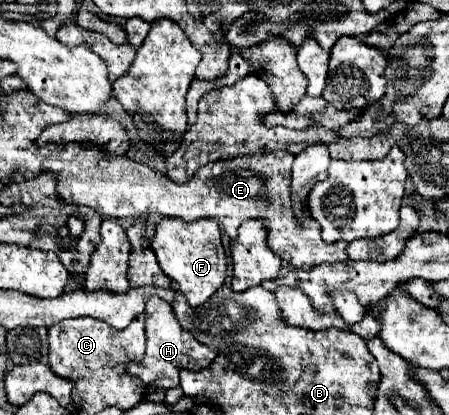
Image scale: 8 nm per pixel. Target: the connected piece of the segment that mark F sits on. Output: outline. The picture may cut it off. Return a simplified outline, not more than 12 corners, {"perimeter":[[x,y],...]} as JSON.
{"perimeter":[[162,218],[152,248],[192,308],[226,280],[214,220]]}

